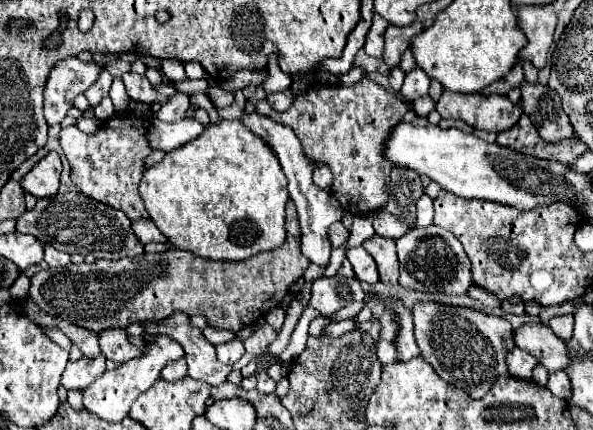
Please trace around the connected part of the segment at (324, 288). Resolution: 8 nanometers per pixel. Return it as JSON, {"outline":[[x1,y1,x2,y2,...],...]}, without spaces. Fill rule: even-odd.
{"outline":[[333,275,333,277,317,277,313,281,309,303,317,307,321,313,331,315,343,307,343,301,347,305,351,301,363,301,363,299,365,293,355,277]]}

